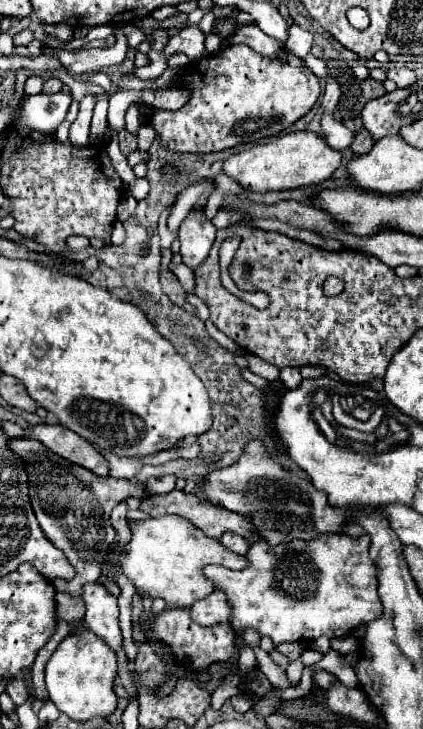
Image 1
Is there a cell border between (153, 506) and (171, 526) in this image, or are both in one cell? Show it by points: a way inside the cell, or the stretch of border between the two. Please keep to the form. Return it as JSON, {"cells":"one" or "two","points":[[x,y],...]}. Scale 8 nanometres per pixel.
{"cells":"two","points":[[148,518],[171,514],[173,516],[182,516],[191,524],[194,524],[195,528],[201,529],[205,536],[219,539]]}

